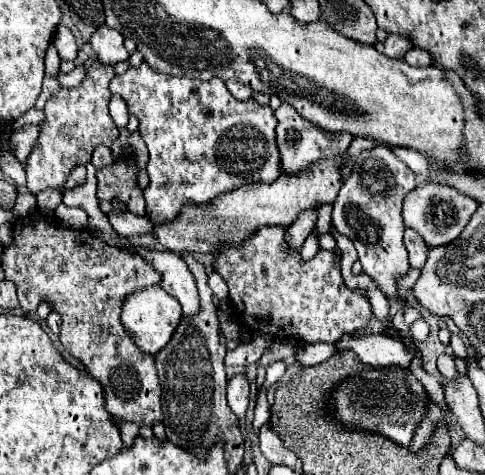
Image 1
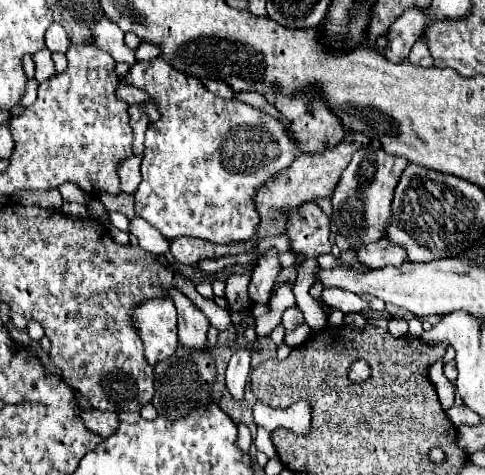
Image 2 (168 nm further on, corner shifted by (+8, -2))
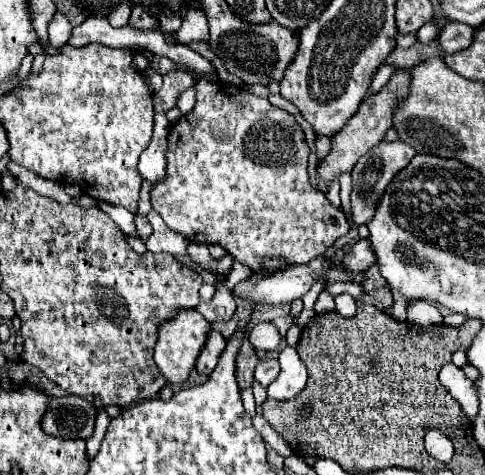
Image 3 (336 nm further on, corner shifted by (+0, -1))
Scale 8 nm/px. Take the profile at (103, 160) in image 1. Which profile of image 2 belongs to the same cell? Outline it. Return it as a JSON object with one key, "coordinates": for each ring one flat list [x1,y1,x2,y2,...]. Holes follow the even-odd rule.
{"coordinates":[[142,154,130,156,124,162,120,162,118,166,118,174,120,174,120,182,122,182,122,192,134,194,138,184,140,184,140,162,142,162]]}

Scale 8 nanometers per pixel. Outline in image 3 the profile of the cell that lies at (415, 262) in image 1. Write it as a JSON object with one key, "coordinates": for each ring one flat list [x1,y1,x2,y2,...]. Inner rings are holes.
{"coordinates":[[360,239,358,243,354,243,342,257,344,265,348,265,348,269,352,269,352,273,360,273,366,271,370,265,376,263,376,255,372,251,372,245,368,239]]}

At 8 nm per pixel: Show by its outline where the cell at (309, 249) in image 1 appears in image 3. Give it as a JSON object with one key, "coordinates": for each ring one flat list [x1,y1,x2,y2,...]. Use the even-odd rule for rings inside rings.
{"coordinates":[[258,323,248,333,248,339,250,339,254,351,260,351,260,349,262,351,276,351,282,341,282,335,278,329,266,329,266,323]]}

